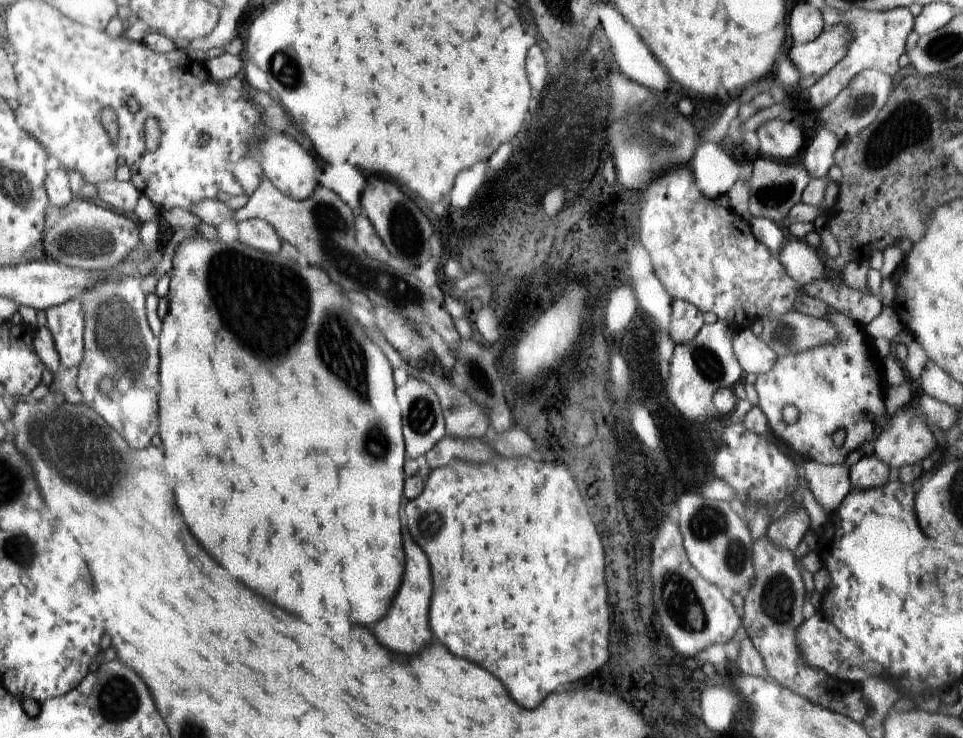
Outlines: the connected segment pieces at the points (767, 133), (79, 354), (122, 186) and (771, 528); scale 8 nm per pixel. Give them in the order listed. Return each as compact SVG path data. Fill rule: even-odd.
M776 118L776 120L768 121L759 128L755 128L760 145L753 156L772 155L778 158L796 156L801 151L806 138L798 127L791 122L782 122Z
M78 300L68 301L46 312L47 327L55 342L63 368L78 367L86 349L83 332L86 330L86 311Z
M108 181L96 185L100 200L114 211L134 214L140 191L130 181Z
M802 509L772 522L768 525L765 536L779 549L787 549L793 553L803 547L808 529L809 516Z

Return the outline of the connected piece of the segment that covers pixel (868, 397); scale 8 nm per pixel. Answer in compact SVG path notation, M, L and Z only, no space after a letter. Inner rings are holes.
M830 310L828 320L837 328L837 340L832 345L821 345L806 352L792 354L790 356L778 356L772 368L766 374L757 376L754 382L756 394L758 394L757 406L764 412L767 424L778 437L778 441L788 443L796 452L800 452L807 460L816 461L823 465L844 464L850 452L861 449L866 442L874 445L876 436L874 429L877 424L874 420L865 420L862 416L874 414L885 415L884 392L880 392L880 372L882 372L882 359L876 358L871 351L871 340L866 339L863 326L855 322L851 317ZM785 406L796 406L798 418L794 424L787 424L782 417L782 409ZM844 430L846 438L842 446L836 446L832 436L834 432Z

